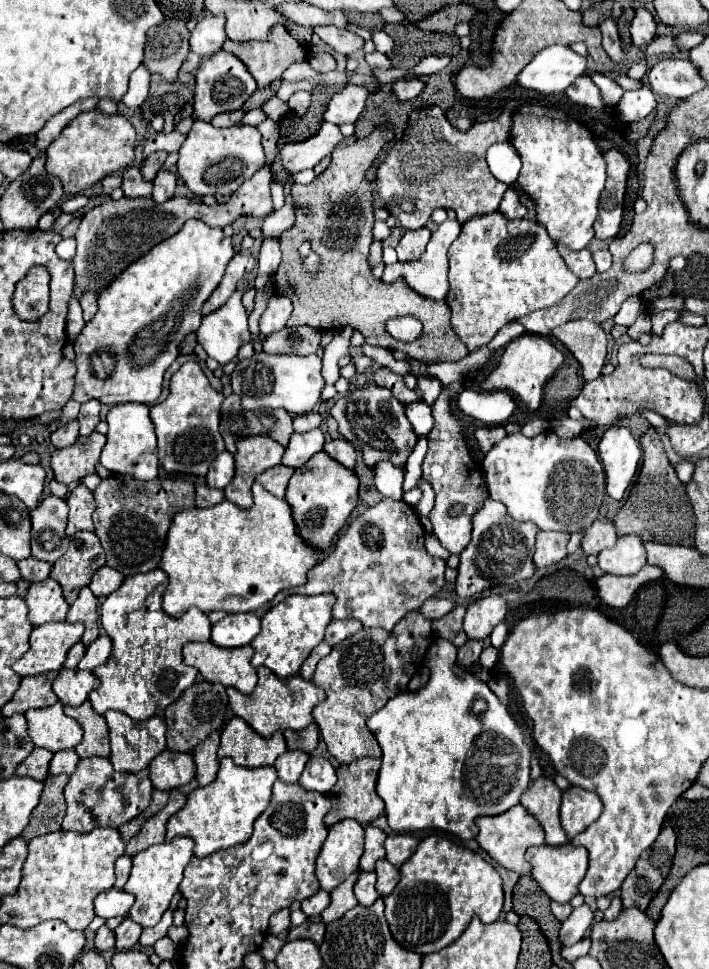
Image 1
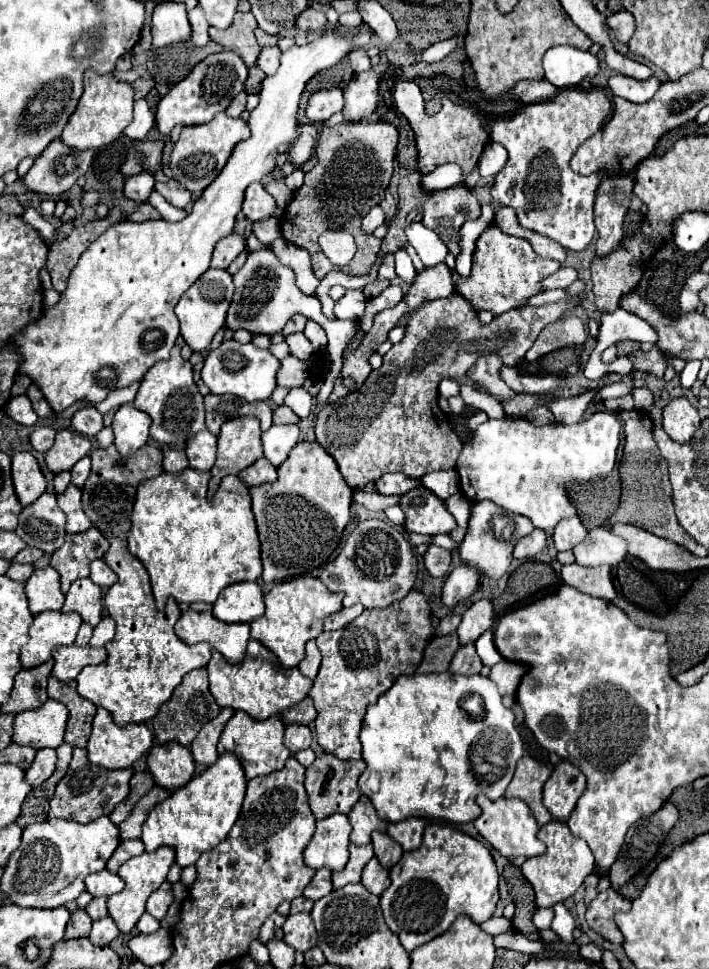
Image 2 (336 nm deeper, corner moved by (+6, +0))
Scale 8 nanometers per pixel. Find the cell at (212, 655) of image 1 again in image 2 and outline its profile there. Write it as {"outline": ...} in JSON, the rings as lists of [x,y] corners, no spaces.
{"outline":[[[185,610],[175,624],[175,634],[187,644],[209,642],[211,648],[219,650],[229,662],[241,662],[245,656],[245,646],[249,642],[249,624],[227,624],[227,622],[219,622],[211,612]]]}

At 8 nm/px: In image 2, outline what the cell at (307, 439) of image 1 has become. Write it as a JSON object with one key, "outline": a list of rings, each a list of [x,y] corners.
{"outline":[[[285,424],[285,426],[271,426],[267,432],[261,434],[263,440],[263,450],[265,458],[273,464],[279,466],[291,452],[291,448],[299,440],[299,428],[295,424]]]}

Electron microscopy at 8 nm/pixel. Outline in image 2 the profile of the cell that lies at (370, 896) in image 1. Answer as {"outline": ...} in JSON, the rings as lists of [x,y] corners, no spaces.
{"outline":[[[371,858],[369,864],[363,868],[363,876],[361,882],[365,884],[365,888],[373,894],[381,894],[387,886],[389,886],[389,870],[385,870],[377,858]]]}

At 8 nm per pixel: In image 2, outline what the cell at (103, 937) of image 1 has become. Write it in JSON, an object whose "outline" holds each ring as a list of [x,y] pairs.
{"outline":[[[95,896],[95,898],[89,902],[87,912],[89,912],[89,916],[91,916],[93,920],[99,920],[99,916],[107,916],[105,900],[107,900],[107,898],[103,898],[103,896]]]}

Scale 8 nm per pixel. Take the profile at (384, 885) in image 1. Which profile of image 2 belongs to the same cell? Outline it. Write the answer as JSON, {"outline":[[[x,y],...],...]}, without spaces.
{"outline":[[[373,832],[373,846],[375,856],[387,870],[391,870],[403,856],[403,848],[387,832]]]}

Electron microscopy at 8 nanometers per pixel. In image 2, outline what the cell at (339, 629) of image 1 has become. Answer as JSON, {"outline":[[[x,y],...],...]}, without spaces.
{"outline":[[[355,604],[355,606],[351,606],[351,608],[341,608],[339,612],[327,616],[327,620],[325,620],[325,630],[339,630],[339,628],[347,626],[347,624],[353,622],[363,610],[365,610],[365,608],[363,608],[361,604]]]}

